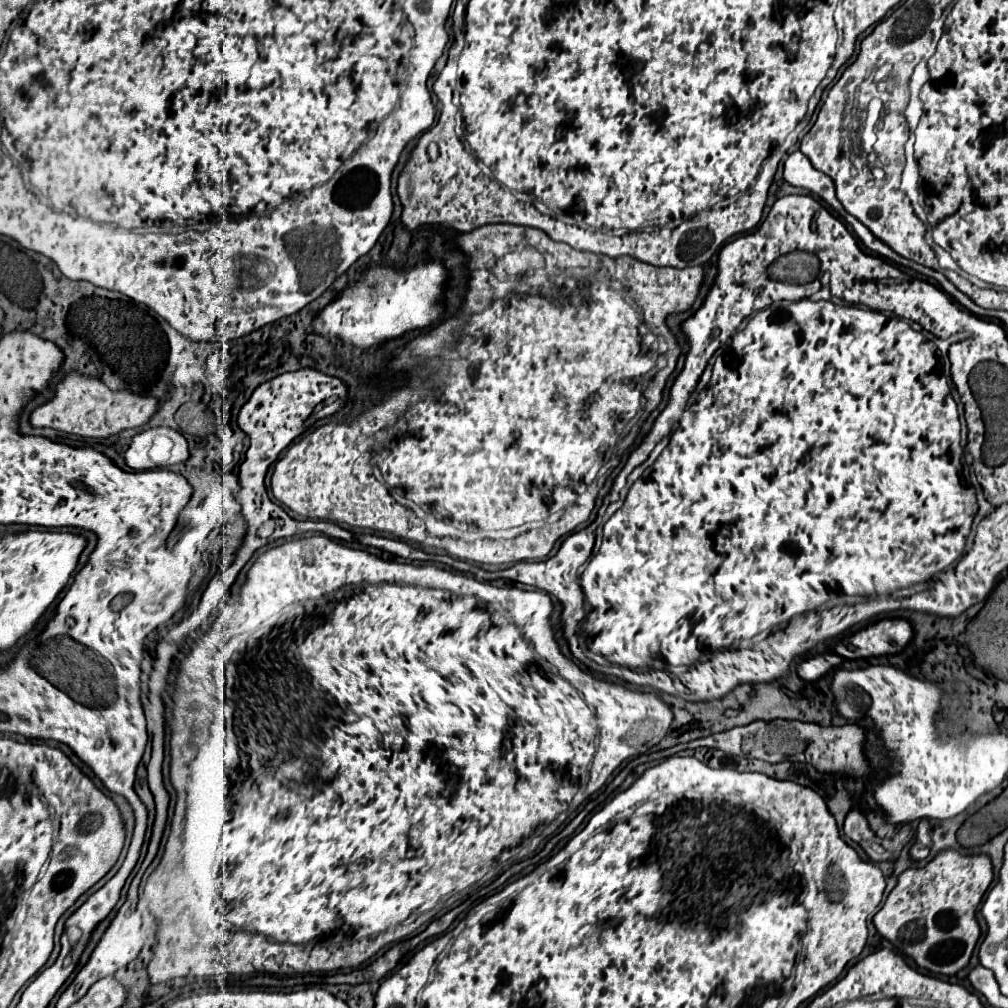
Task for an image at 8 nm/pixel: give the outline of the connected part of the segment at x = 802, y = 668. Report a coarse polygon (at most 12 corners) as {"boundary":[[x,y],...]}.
{"boundary":[[831,652],[811,656],[797,666],[801,680],[815,682],[841,666]]}

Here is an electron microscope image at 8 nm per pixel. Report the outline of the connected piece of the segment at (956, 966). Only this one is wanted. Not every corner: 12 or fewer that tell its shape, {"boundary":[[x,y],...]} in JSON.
{"boundary":[[989,856],[909,868],[875,914],[933,974],[969,964]]}

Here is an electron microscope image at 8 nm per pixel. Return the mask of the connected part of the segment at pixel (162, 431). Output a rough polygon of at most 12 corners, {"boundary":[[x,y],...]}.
{"boundary":[[171,428],[133,436],[125,464],[137,472],[181,464],[187,440]]}

